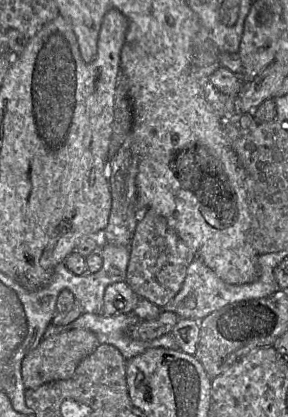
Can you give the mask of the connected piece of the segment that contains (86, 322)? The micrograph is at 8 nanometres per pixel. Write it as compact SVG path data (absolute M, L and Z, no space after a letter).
M133 312L116 316L84 313L67 325L55 326L50 323L43 334L43 338L74 329L89 330L96 335L100 344L112 345L127 361L150 348L178 350L178 346L170 333L149 342L131 339L127 331L139 321L139 317Z

